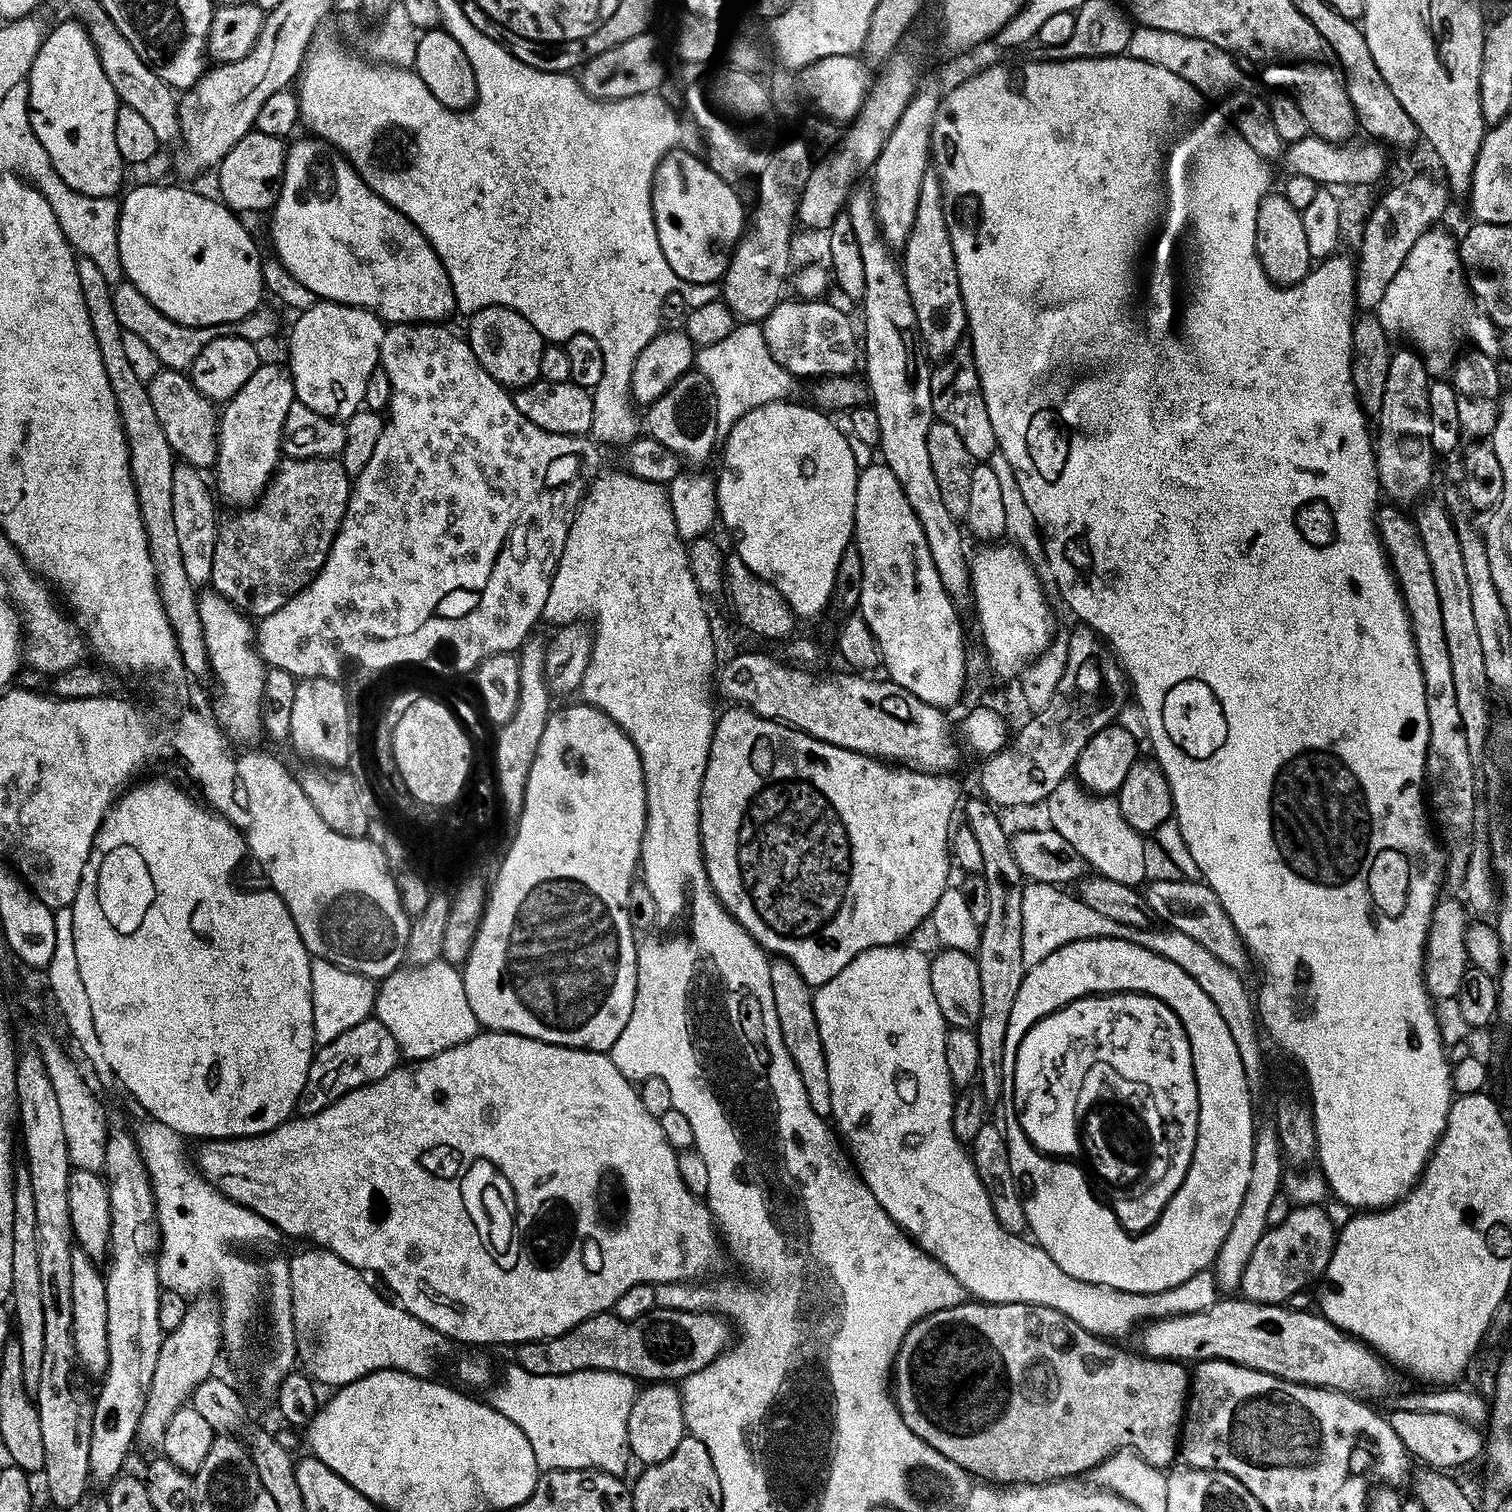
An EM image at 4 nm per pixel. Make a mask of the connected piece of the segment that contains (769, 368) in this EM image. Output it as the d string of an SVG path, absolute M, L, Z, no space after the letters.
M740 322L733 332L728 332L715 348L708 344L697 351L694 356L694 368L709 386L710 395L714 401L714 415L717 422L718 437L730 434L734 422L742 418L757 404L769 404L775 400L791 397L794 377L787 372L770 354L766 346L764 329L756 322Z

